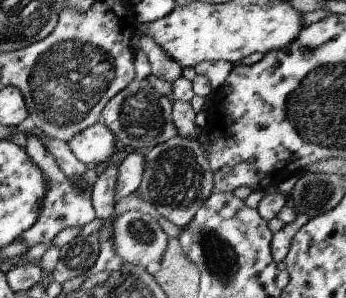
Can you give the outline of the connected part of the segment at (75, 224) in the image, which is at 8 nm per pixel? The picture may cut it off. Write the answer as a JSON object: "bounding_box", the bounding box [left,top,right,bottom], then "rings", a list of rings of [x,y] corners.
{"bounding_box":[16,134,98,249],"rings":[[[27,134],[25,143],[25,153],[29,156],[31,162],[43,172],[43,176],[45,176],[45,180],[47,180],[47,190],[45,190],[43,204],[41,204],[41,210],[39,210],[37,220],[35,220],[31,228],[27,228],[27,230],[17,238],[16,242],[25,242],[29,249],[37,244],[43,244],[48,248],[51,240],[53,240],[61,230],[67,228],[82,228],[85,224],[95,219],[90,200],[91,195],[89,190],[85,188],[85,184],[87,184],[89,188],[92,188],[95,180],[97,180],[98,173],[95,172],[95,167],[91,168],[91,170],[87,170],[87,172],[83,174],[83,178],[79,180],[79,184],[71,184],[71,180],[67,180],[63,172],[57,167],[55,158],[50,156],[49,152],[43,148],[43,144],[41,144],[39,138],[35,138],[33,134]]]}

